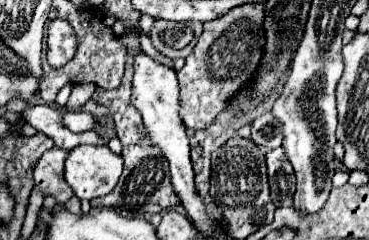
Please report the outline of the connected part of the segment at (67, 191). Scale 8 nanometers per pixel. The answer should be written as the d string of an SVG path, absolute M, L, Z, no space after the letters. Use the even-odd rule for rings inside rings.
M53 147L41 157L41 161L35 165L35 171L33 171L33 181L41 189L41 193L53 195L59 205L63 205L67 199L73 197L73 191L63 177L67 155L69 151Z

